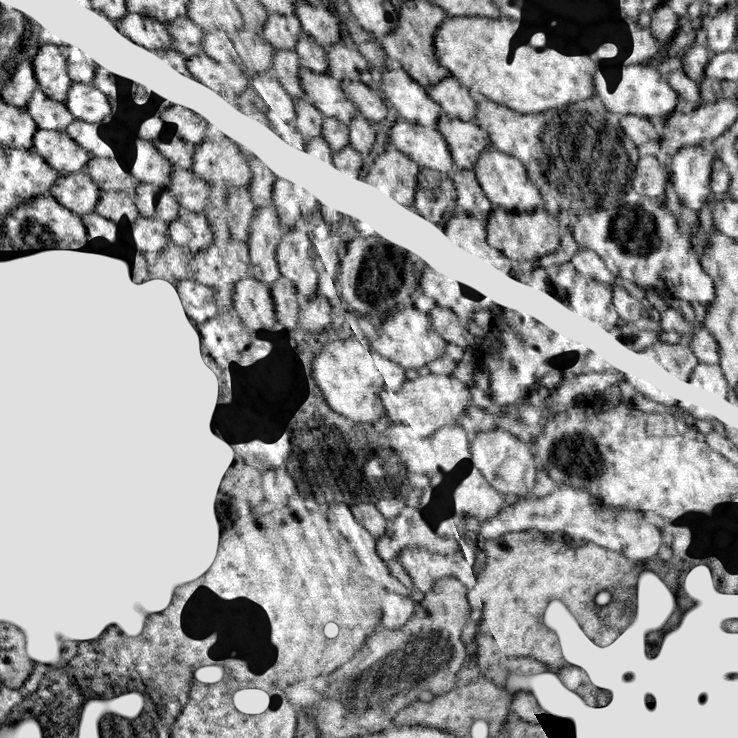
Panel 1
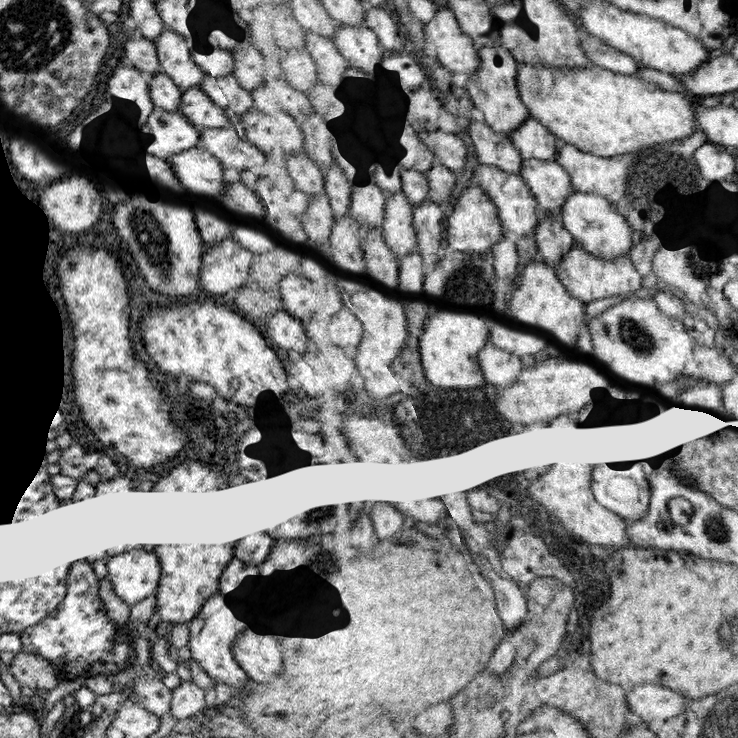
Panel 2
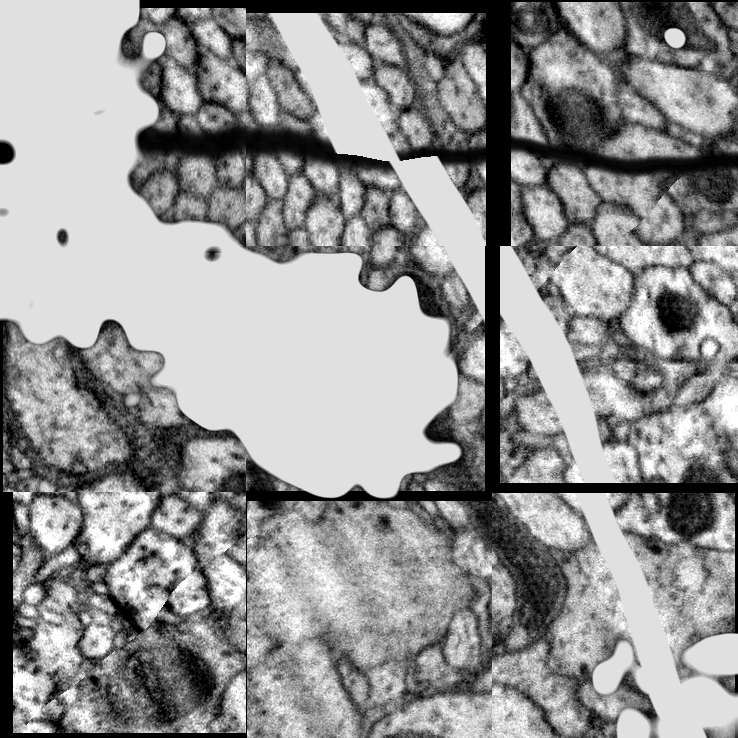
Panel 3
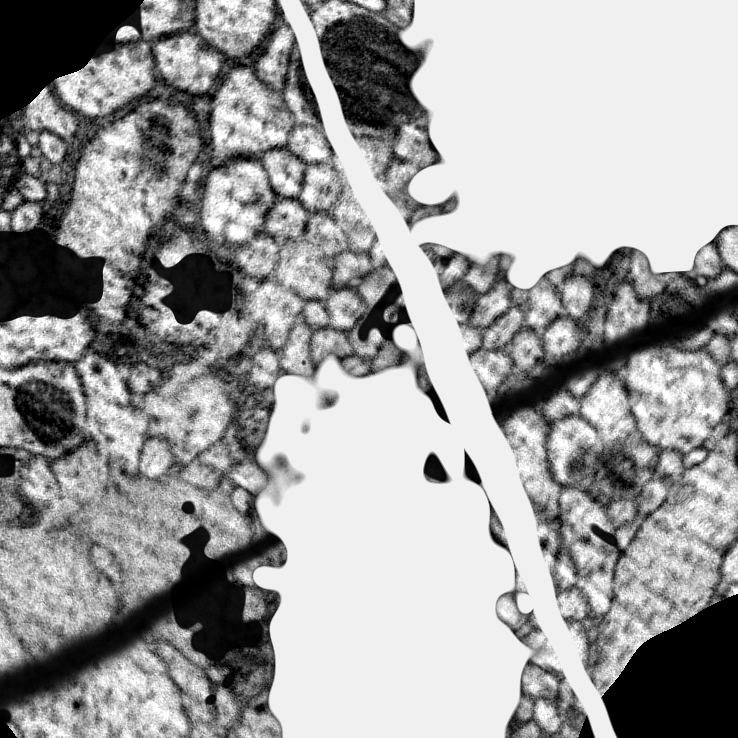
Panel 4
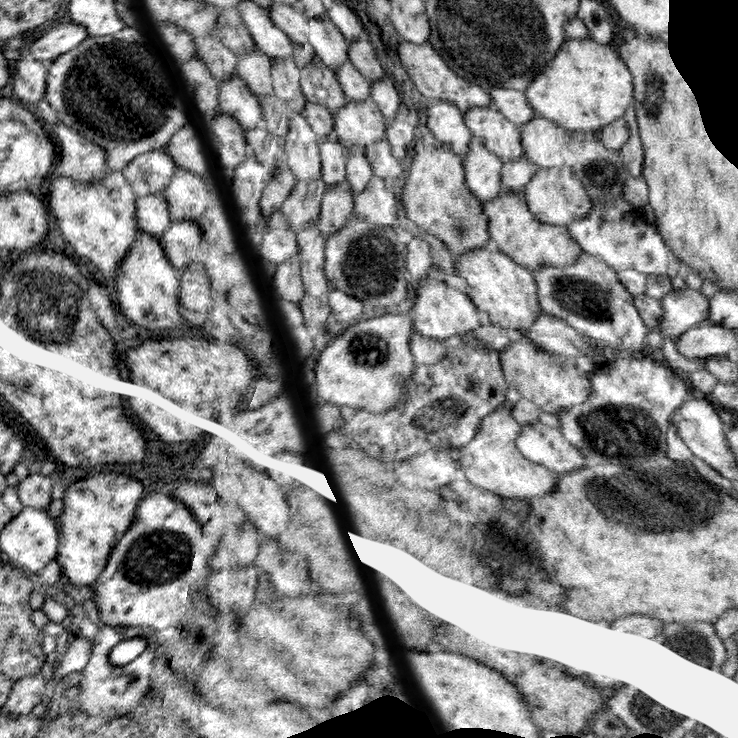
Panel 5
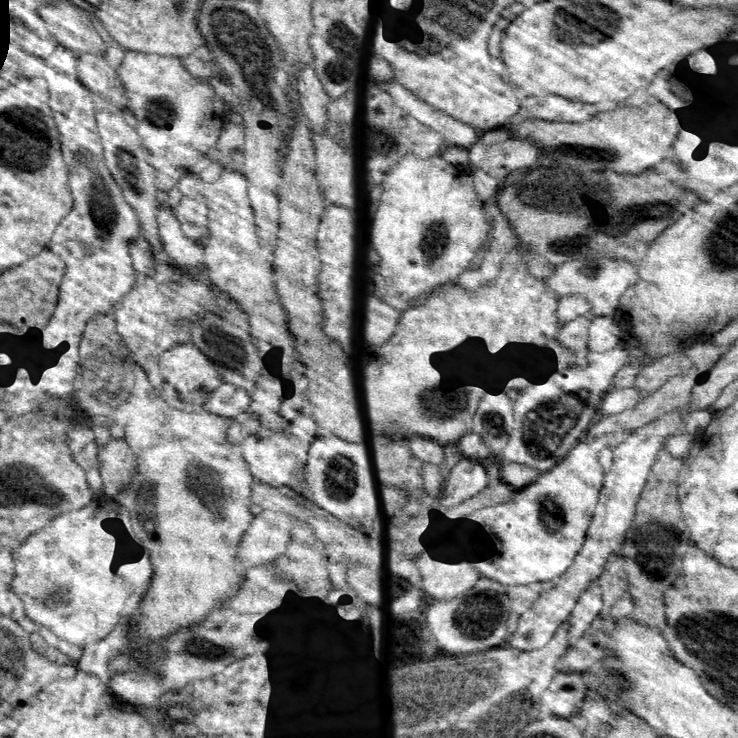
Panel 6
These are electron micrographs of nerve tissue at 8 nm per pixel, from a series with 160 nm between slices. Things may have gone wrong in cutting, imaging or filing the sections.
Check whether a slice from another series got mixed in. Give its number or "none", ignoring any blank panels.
6

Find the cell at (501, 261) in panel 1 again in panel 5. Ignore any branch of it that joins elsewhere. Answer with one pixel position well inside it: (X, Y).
(507, 296)

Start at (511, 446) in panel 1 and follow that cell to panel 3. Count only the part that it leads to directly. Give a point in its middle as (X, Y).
(618, 464)

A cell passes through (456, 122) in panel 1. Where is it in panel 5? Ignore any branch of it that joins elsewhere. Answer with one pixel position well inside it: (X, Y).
(504, 139)

